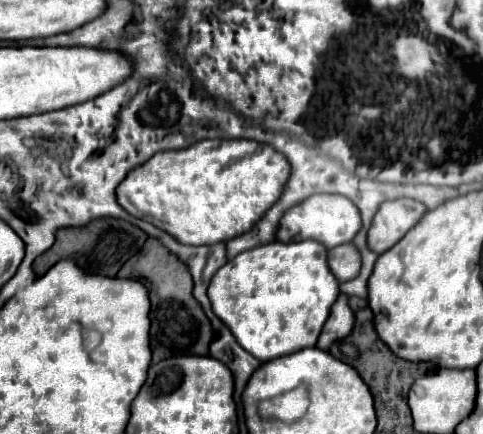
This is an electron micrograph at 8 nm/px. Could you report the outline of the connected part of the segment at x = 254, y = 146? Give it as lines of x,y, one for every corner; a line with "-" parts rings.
201,140
181,150
157,152
145,164
129,172
117,186
117,202
133,216
149,220
165,232
173,232
183,244
217,244
245,234
281,198
291,176
287,158
273,146
255,140

